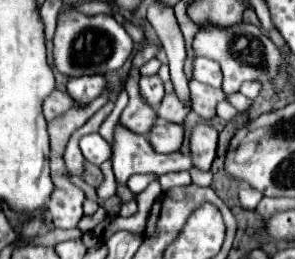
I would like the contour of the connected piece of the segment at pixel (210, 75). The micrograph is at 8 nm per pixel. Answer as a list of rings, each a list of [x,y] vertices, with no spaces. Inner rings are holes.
[[[189,55],[189,59],[193,61],[193,79],[195,81],[201,81],[205,85],[211,85],[211,87],[221,87],[221,81],[223,81],[223,75],[221,75],[221,69],[219,69],[219,63],[217,61],[211,61],[207,57],[201,57],[201,55]]]

